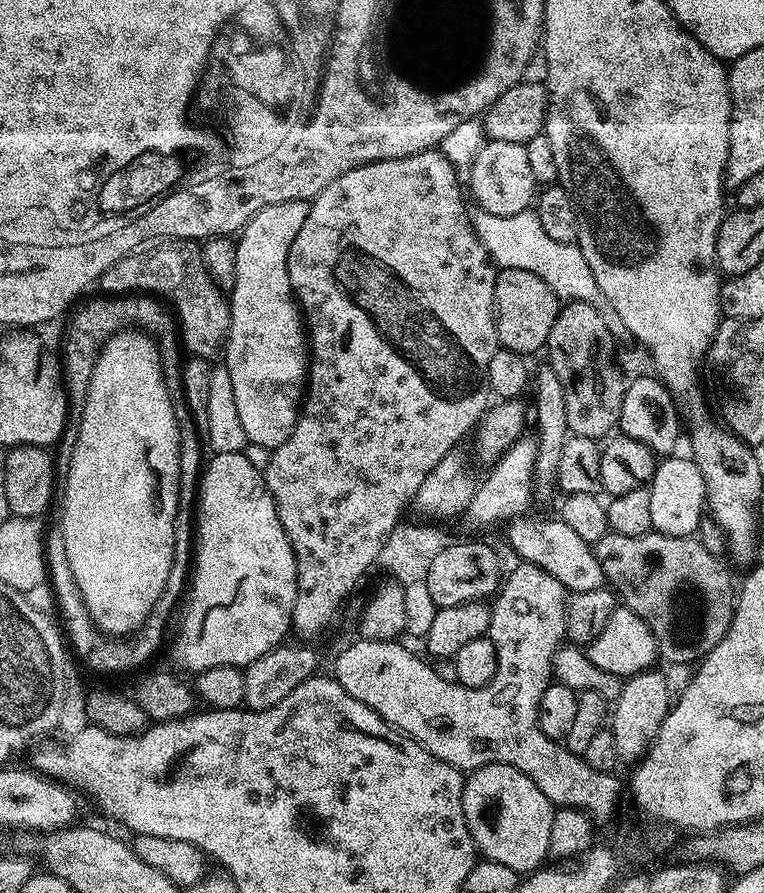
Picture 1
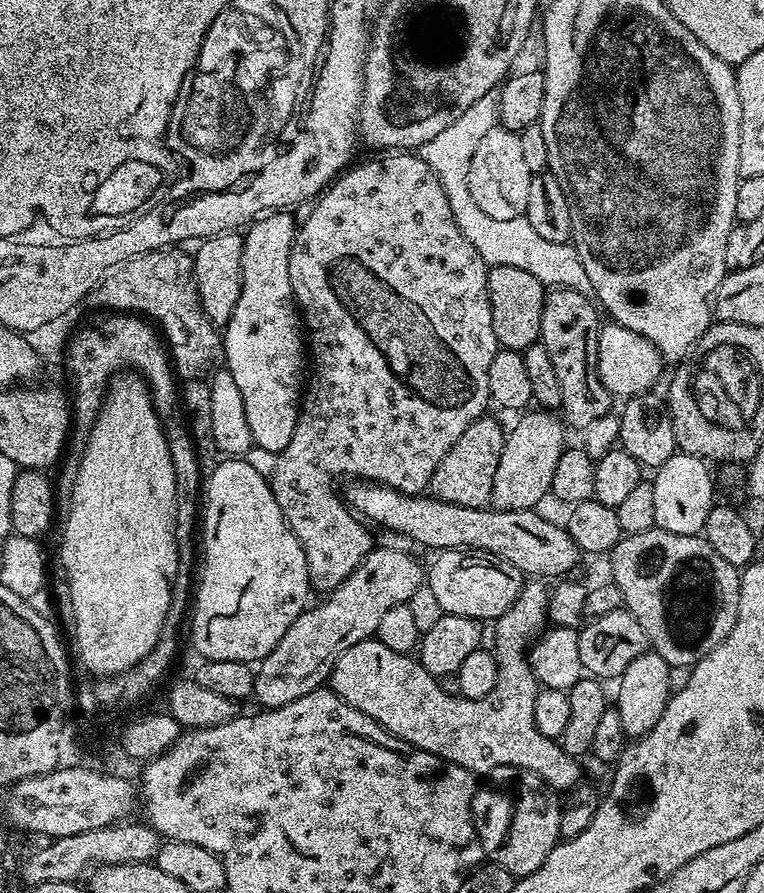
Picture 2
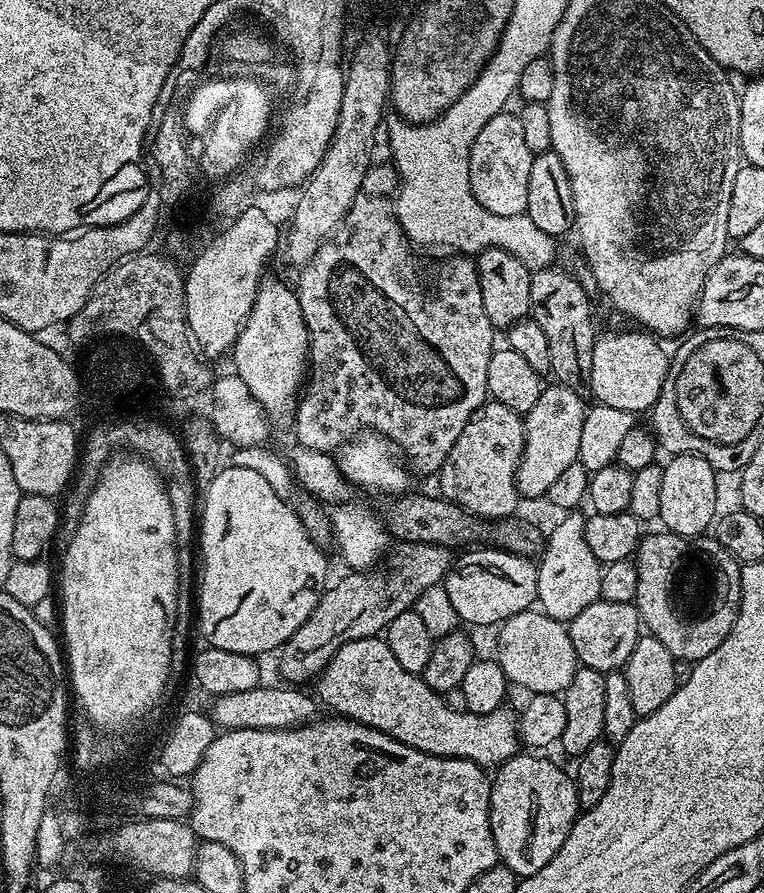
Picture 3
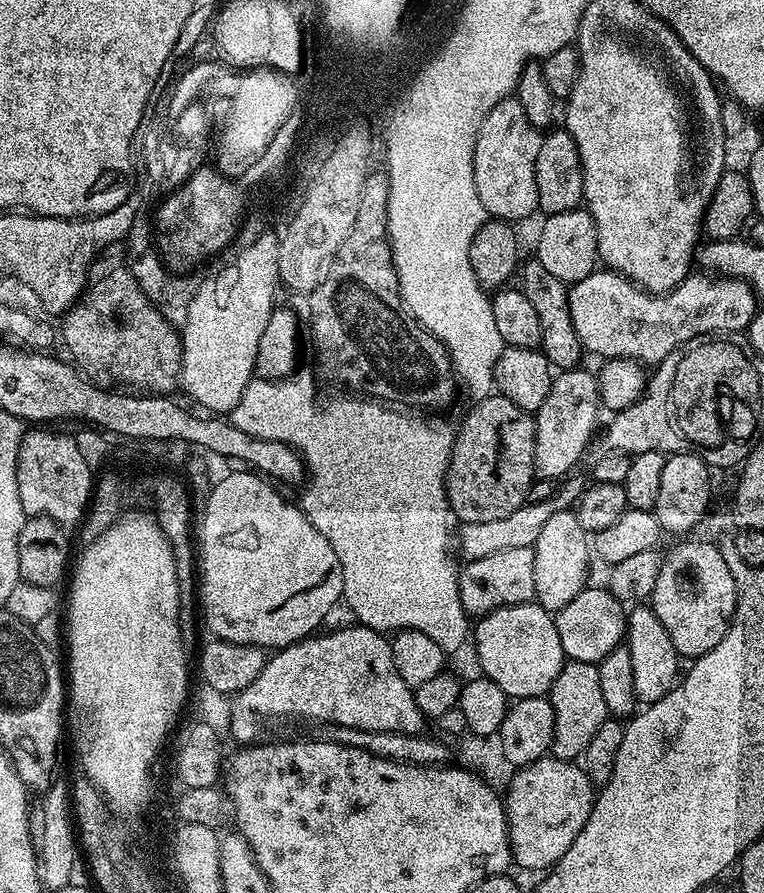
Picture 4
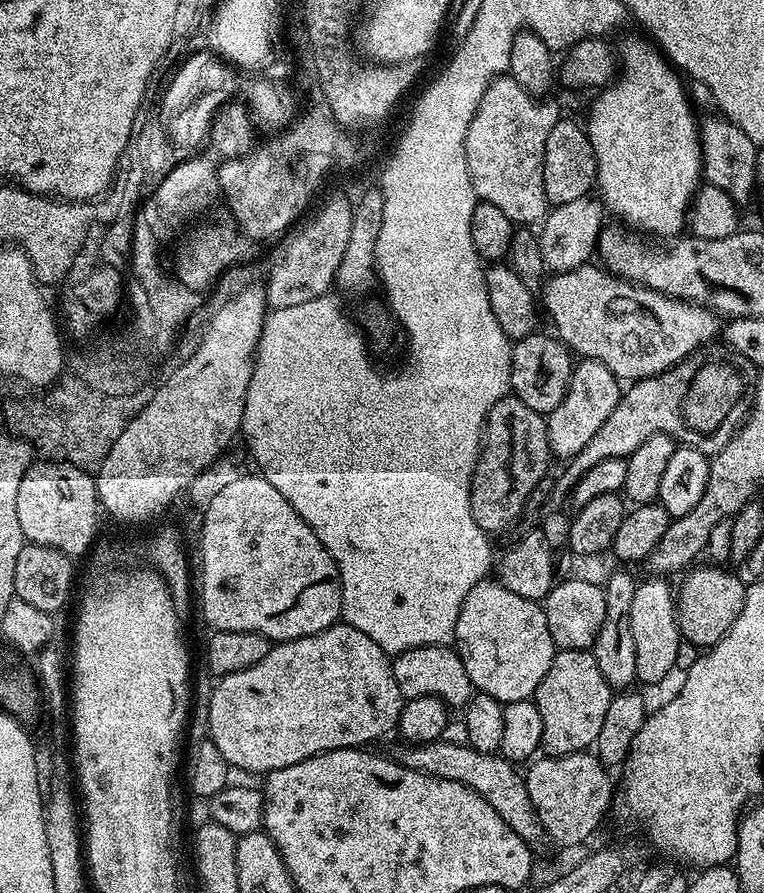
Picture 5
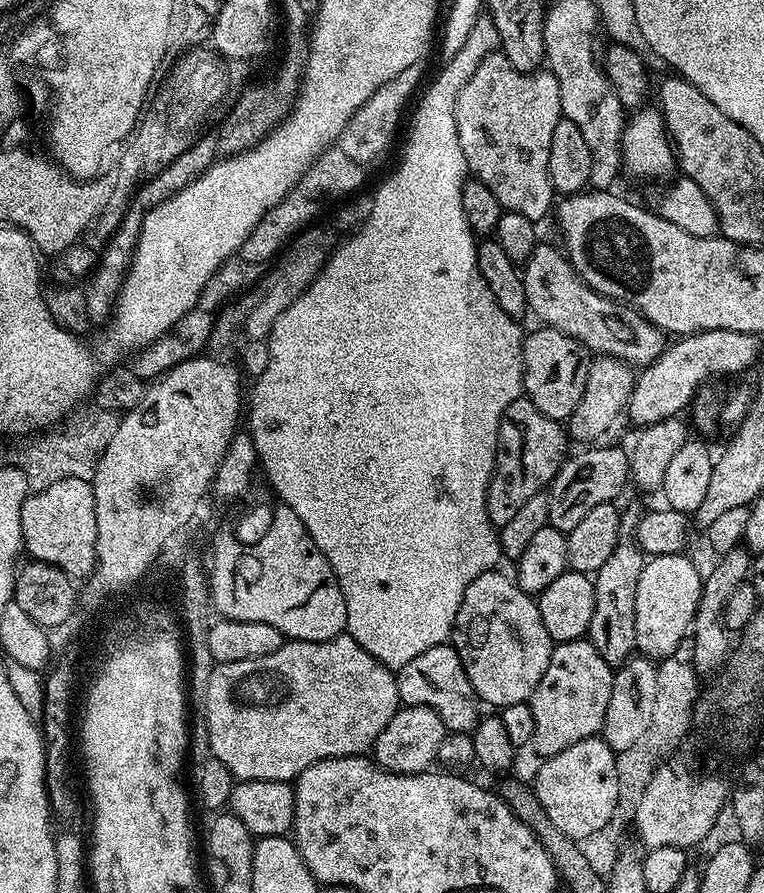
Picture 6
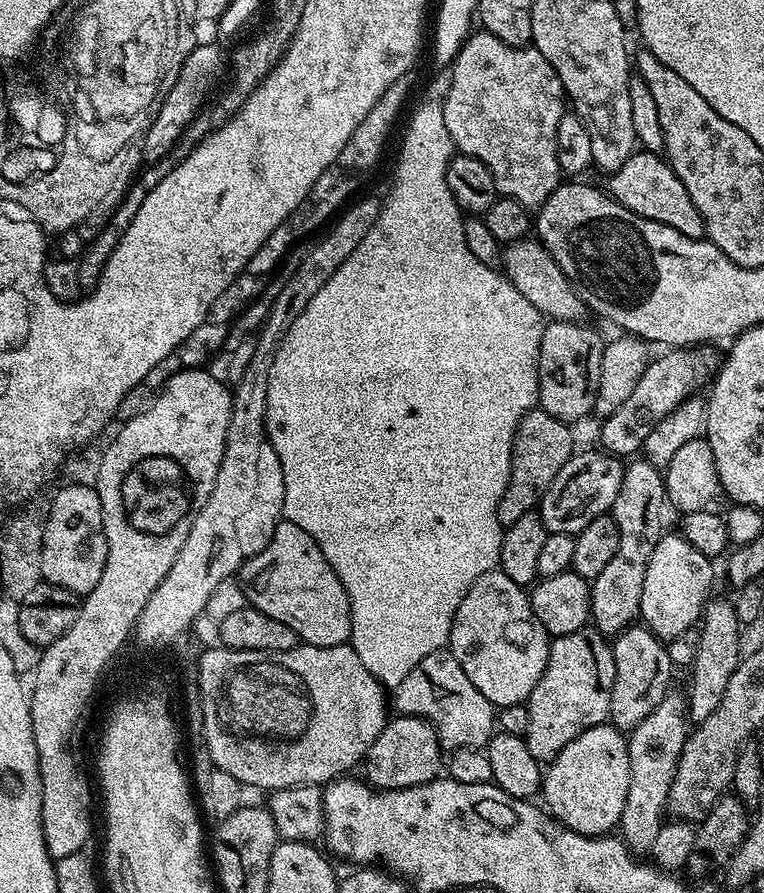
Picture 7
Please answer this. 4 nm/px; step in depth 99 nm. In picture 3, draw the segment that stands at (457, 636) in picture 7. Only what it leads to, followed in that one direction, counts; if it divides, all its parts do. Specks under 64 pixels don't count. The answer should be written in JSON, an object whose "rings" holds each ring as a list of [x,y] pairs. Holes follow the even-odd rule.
{"rings":[[[529,610],[514,614],[503,624],[499,625],[500,637],[496,640],[496,652],[494,659],[500,663],[506,678],[513,685],[521,684],[525,688],[525,693],[535,694],[537,692],[554,692],[563,694],[570,686],[578,667],[574,642],[570,642],[567,623],[555,621],[548,617],[541,610]]]}

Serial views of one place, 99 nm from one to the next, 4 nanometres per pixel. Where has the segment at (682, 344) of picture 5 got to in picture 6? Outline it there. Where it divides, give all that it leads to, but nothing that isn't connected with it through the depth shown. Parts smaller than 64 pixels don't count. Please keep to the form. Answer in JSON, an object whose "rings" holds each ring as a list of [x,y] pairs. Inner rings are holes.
{"rings":[[[544,242],[537,243],[536,249],[530,254],[530,258],[525,260],[522,265],[526,302],[528,303],[527,311],[533,312],[540,319],[537,321],[541,325],[558,330],[562,334],[582,342],[593,354],[613,356],[619,360],[624,360],[630,366],[653,364],[664,353],[666,333],[629,305],[619,300],[613,300],[611,296],[603,296],[594,291],[583,276],[572,267],[567,255],[559,247],[556,248],[551,248]]]}

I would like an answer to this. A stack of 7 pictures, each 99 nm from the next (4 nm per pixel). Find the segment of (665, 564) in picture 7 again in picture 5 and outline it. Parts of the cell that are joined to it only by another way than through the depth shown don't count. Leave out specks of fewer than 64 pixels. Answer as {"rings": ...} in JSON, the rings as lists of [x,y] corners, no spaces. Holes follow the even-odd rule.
{"rings":[[[648,578],[648,581],[637,583],[634,590],[634,602],[630,602],[630,630],[634,634],[634,654],[636,656],[636,679],[644,686],[651,686],[670,672],[675,666],[678,646],[682,641],[680,627],[676,621],[676,602],[674,588],[668,585],[669,581],[664,578]]]}

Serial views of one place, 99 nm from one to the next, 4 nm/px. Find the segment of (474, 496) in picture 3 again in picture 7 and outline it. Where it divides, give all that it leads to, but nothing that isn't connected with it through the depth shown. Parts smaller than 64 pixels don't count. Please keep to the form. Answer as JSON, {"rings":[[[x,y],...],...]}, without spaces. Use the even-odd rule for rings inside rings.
{"rings":[[[539,406],[524,414],[520,425],[516,428],[516,435],[512,437],[512,469],[506,486],[506,494],[498,506],[498,518],[501,525],[507,526],[518,522],[518,518],[522,518],[522,514],[533,511],[539,505],[540,498],[550,486],[550,482],[554,482],[554,474],[558,474],[558,470],[562,470],[562,466],[566,466],[566,462],[574,454],[572,432],[568,428],[571,427],[565,421],[546,414],[544,409]]]}

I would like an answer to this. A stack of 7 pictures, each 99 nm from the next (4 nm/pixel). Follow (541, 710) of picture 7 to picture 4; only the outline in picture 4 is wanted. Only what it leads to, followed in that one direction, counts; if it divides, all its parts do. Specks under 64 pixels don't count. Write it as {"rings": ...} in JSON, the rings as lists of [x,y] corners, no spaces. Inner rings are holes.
{"rings":[[[568,660],[562,666],[558,678],[554,678],[550,699],[554,706],[554,738],[551,755],[557,760],[579,761],[586,746],[590,746],[590,738],[594,738],[598,726],[602,726],[602,722],[610,719],[606,702],[602,699],[596,665]]]}

